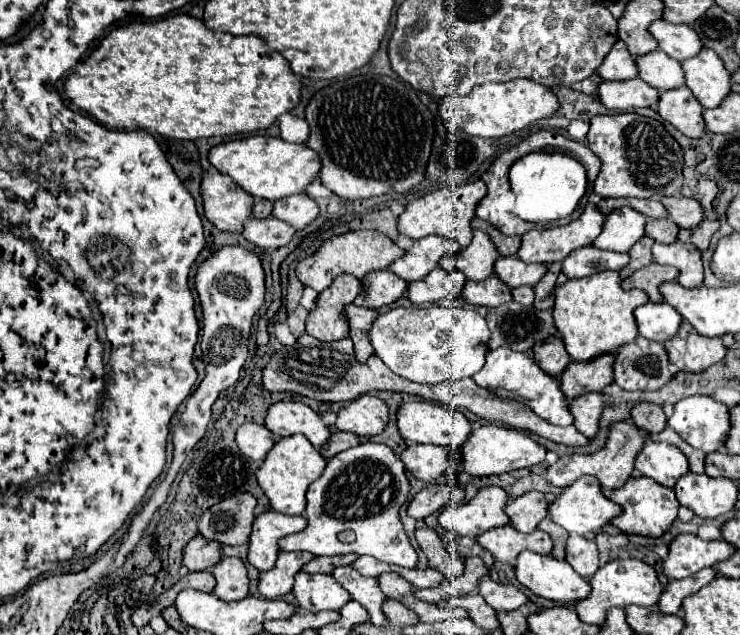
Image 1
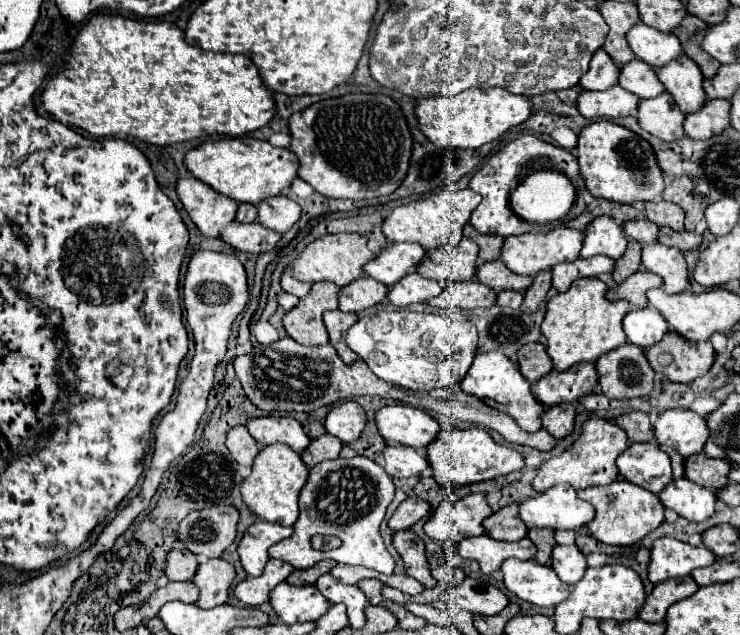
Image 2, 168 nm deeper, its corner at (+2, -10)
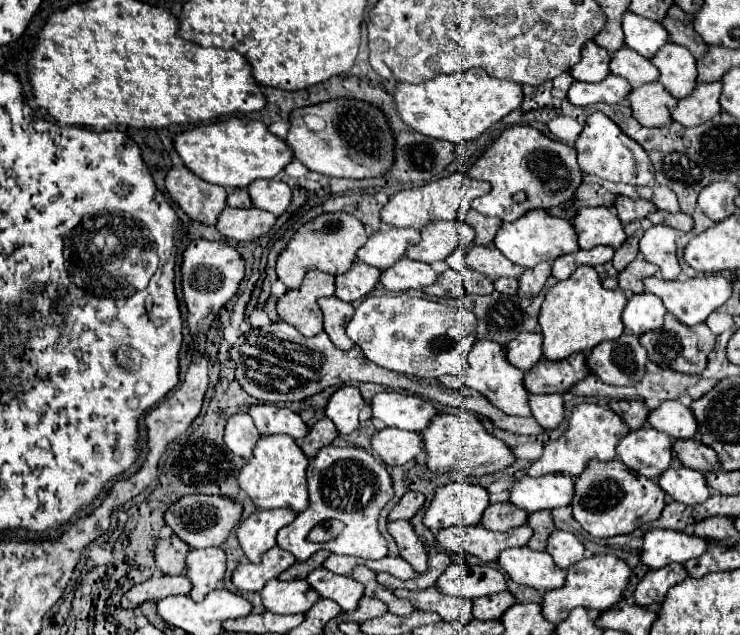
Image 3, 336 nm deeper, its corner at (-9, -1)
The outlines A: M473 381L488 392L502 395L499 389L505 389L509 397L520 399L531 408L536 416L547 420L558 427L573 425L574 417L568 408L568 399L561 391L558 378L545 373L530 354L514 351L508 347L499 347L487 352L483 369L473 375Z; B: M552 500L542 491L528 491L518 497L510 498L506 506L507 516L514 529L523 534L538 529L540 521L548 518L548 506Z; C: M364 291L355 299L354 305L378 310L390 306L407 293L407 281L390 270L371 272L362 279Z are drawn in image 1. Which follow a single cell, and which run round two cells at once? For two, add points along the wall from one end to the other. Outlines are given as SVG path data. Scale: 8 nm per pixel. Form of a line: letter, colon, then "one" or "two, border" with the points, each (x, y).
A: one
B: one
C: one

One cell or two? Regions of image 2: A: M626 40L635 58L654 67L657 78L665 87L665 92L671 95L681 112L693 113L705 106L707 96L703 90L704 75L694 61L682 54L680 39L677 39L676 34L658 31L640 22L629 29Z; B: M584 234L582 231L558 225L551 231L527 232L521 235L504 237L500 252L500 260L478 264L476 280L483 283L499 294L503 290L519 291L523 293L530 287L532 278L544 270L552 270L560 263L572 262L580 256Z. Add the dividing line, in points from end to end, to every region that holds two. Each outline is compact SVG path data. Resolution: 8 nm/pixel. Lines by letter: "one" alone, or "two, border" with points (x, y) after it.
A: two, border (681, 54), (662, 66), (654, 68)
B: two, border (500, 259), (516, 274), (532, 277)

